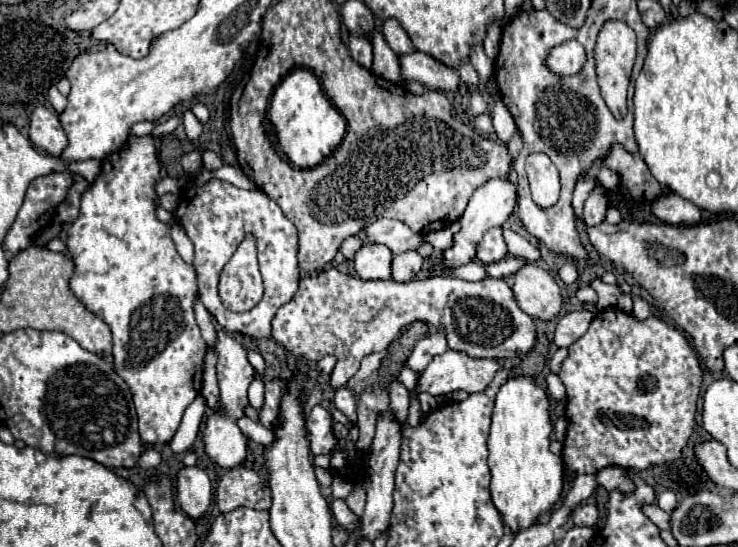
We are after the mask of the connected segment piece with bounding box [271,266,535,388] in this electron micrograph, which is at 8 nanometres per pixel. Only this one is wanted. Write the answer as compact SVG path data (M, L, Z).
M333 266L299 282L295 296L277 310L271 322L271 336L295 356L309 361L314 361L320 353L335 356L337 364L331 374L331 386L341 388L359 370L359 362L367 354L387 348L401 326L415 320L445 330L447 346L471 358L523 358L535 346L535 322L517 306L513 290L505 280L485 278L467 282L433 276L405 284L393 280L365 282Z

